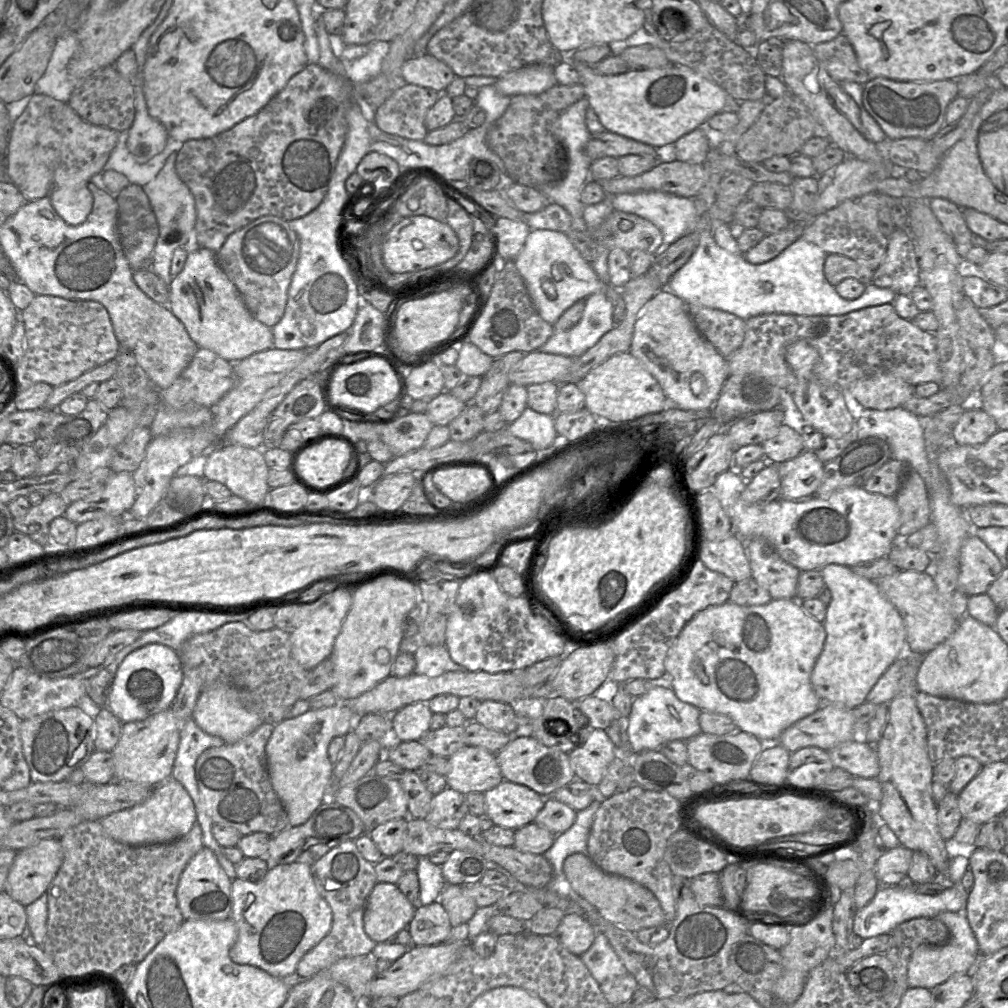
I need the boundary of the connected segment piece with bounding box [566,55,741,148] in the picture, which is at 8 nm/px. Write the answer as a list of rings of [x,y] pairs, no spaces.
[[[571,55],[566,59],[577,70],[585,98],[605,130],[654,148],[674,144],[685,134],[708,125],[707,121],[718,113],[737,113],[741,103],[685,65],[601,75],[592,65],[573,61]]]

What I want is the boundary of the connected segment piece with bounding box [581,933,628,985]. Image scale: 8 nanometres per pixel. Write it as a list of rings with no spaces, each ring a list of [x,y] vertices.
[[[597,933],[593,945],[581,959],[600,985],[628,973],[607,937],[602,933]]]

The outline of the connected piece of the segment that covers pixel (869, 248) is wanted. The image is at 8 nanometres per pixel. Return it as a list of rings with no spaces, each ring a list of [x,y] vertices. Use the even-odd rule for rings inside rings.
[[[871,193],[843,201],[838,206],[817,217],[804,230],[801,239],[820,247],[826,254],[839,254],[872,270],[882,263],[888,238],[880,231],[878,212],[883,207],[892,208],[900,200],[881,193]]]

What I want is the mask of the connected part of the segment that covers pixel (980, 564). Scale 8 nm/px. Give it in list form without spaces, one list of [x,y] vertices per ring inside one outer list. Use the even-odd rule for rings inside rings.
[[[970,535],[965,540],[958,583],[967,596],[986,593],[1002,570],[999,558],[978,536]]]

